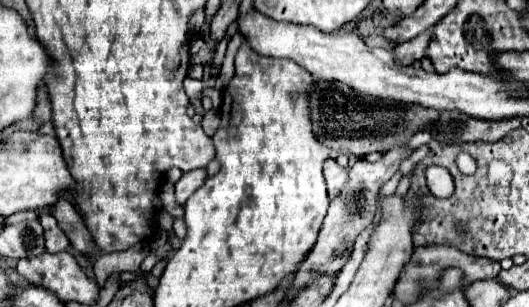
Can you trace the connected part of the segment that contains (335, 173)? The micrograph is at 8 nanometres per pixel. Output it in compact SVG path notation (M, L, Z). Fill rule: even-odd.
M328 158L324 162L324 180L326 180L326 186L328 186L328 196L334 198L336 194L340 194L342 184L348 180L348 170L338 166L336 160Z

